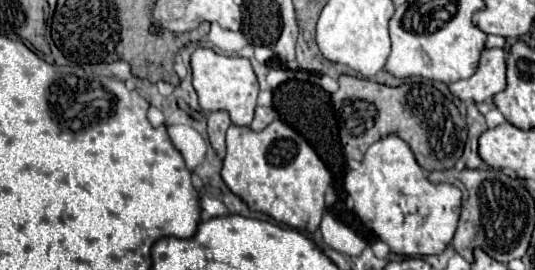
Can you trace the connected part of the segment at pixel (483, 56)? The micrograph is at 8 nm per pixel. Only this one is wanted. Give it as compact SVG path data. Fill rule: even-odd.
M486 49L480 53L478 69L472 77L450 83L450 91L460 101L482 103L506 87L506 53L504 49Z

